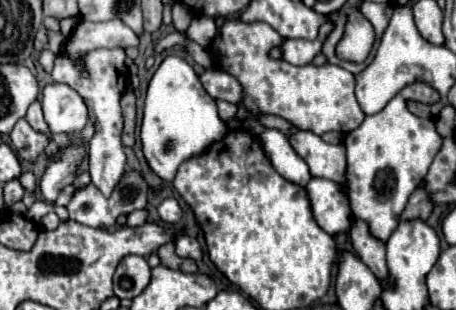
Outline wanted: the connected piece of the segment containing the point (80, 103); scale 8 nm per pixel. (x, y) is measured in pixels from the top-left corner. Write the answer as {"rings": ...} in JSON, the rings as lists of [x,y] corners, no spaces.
{"rings":[[[48,84],[42,90],[42,110],[52,134],[72,134],[88,122],[84,100],[66,84]]]}

